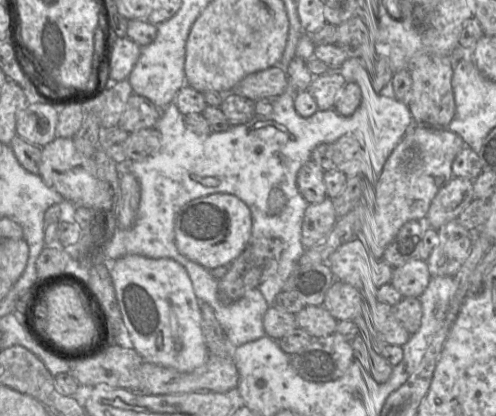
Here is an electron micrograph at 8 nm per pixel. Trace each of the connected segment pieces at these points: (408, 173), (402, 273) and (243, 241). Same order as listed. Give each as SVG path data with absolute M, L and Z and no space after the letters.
M412 124L403 138L400 140L400 142L396 145L396 147L393 149L389 157L387 158L383 168L382 172L380 174L378 182L373 186L370 182L367 183L367 186L364 191L364 196L362 196L360 204L363 203L363 213L362 213L362 226L361 226L361 241L364 241L366 244L370 255L376 259L380 259L383 256L383 253L386 249L386 247L392 242L392 240L395 238L397 233L399 232L400 228L406 224L408 221L420 219L423 217L426 217L430 208L430 205L438 193L439 189L447 183L451 178L454 177L452 173L452 163L458 154L458 152L465 147L465 143L463 139L456 133L450 131L447 128L431 128L425 125L417 125Z
M410 260L393 269L390 284L403 297L419 297L427 288L431 277L425 260Z
M228 193L210 194L185 205L175 221L174 239L178 251L208 270L230 265L247 247L252 231L249 207Z

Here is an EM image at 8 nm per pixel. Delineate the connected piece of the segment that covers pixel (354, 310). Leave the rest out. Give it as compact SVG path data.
M336 279L327 291L322 306L337 321L352 321L362 312L363 300L358 289Z

